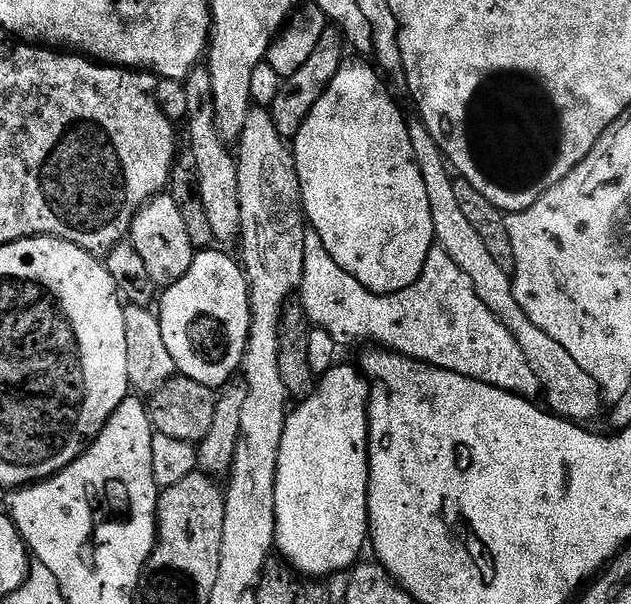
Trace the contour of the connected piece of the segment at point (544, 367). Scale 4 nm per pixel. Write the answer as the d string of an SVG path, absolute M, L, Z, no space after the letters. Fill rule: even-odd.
M426 173L423 177L423 185L427 185L427 201L431 201L436 242L447 251L455 265L471 277L471 284L474 285L479 299L510 330L511 336L519 343L524 356L527 357L527 364L540 383L548 410L563 419L576 421L581 425L588 424L588 419L595 418L601 411L603 396L600 385L595 381L595 377L591 377L591 373L587 373L587 369L579 365L579 361L575 361L575 357L571 357L571 353L567 353L567 349L563 349L563 345L559 345L559 341L545 338L545 335L531 325L527 313L523 313L519 301L515 301L510 272L504 271L499 261L491 257L487 245L483 245L483 237L475 233L475 228L471 226L471 221L467 221L463 209L459 209L453 181L452 174Z

